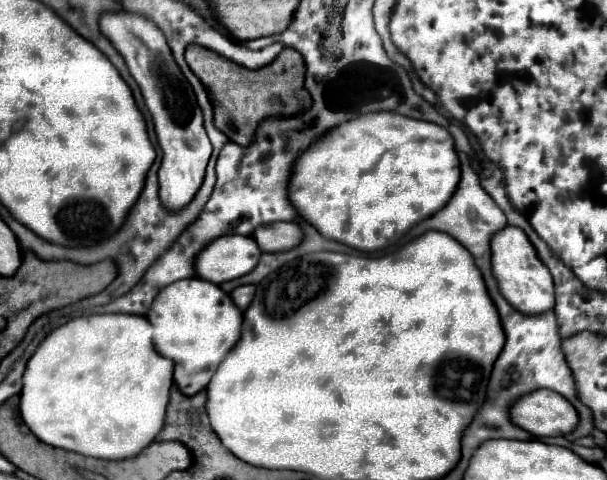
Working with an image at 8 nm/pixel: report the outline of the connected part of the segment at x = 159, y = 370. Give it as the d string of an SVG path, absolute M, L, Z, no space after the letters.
M107 313L107 315L91 315L91 317L79 317L73 319L61 327L57 327L53 333L45 337L45 341L39 345L35 355L29 359L25 375L23 375L23 391L21 391L21 417L25 425L47 445L61 447L67 451L75 451L87 457L97 457L97 459L109 459L109 461L119 461L123 457L135 457L139 449L147 449L151 441L157 437L157 433L163 429L165 423L165 409L169 403L169 389L173 385L173 361L167 357L161 357L155 347L153 347L153 329L147 317L139 315L121 315L121 313Z

